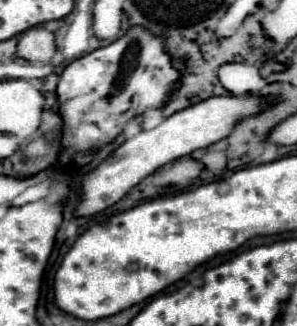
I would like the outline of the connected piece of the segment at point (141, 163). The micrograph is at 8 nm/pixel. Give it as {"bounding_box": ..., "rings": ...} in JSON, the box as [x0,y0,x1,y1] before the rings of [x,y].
{"bounding_box":[78,95,270,215],"rings":[[[248,95],[248,97],[210,97],[206,101],[200,101],[200,105],[192,105],[184,111],[178,111],[176,115],[164,119],[156,129],[152,131],[140,131],[132,139],[126,139],[106,161],[100,163],[98,169],[88,173],[84,177],[82,187],[82,203],[78,205],[78,215],[94,215],[100,213],[114,203],[118,203],[132,187],[136,187],[144,177],[152,175],[156,169],[164,167],[166,163],[180,159],[184,155],[190,155],[196,149],[210,147],[218,143],[220,139],[228,137],[238,121],[244,121],[248,117],[256,117],[264,113],[270,107],[270,101],[266,97]]]}

